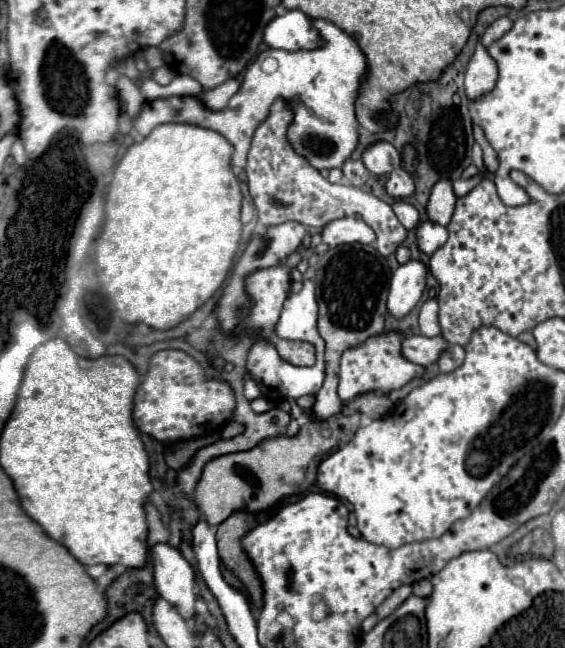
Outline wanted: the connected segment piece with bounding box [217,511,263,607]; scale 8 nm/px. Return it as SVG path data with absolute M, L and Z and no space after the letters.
M235 511L229 519L225 519L219 527L217 527L217 549L219 549L219 557L223 561L223 565L235 575L239 577L239 581L245 585L249 599L255 607L263 605L263 589L261 589L261 581L249 561L249 557L245 555L245 551L241 549L241 537L253 529L257 525L257 519L253 513L247 511Z

